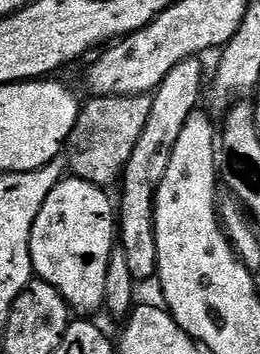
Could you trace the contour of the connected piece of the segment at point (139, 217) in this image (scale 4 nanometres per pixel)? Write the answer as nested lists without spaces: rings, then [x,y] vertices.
[[[199,58],[181,60],[181,64],[177,64],[165,80],[161,80],[153,92],[154,99],[145,130],[137,140],[122,175],[123,203],[120,201],[117,206],[117,230],[127,251],[127,259],[131,261],[131,274],[136,280],[154,279],[159,269],[155,243],[155,193],[165,176],[165,168],[169,168],[169,160],[189,116],[200,109],[199,97],[203,94],[201,63]]]

